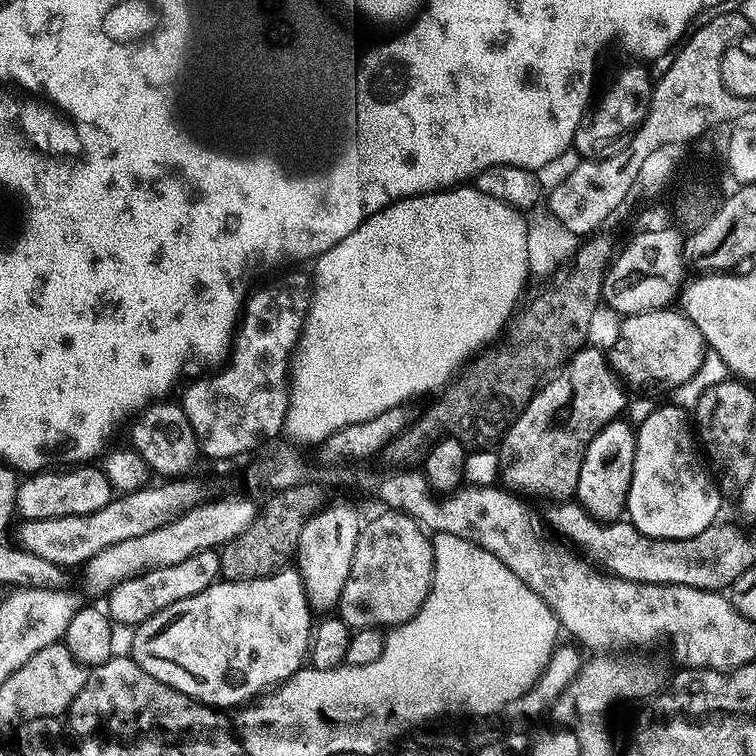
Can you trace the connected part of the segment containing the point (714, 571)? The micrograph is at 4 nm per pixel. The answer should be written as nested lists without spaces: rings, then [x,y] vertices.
[[[608,522],[604,526],[608,532],[596,532],[596,548],[600,548],[600,556],[612,564],[612,568],[620,568],[624,572],[624,580],[632,580],[638,584],[681,584],[691,588],[706,588],[709,590],[720,590],[731,585],[732,581],[744,571],[746,564],[740,559],[746,556],[744,549],[746,538],[740,534],[732,525],[717,522],[710,525],[702,534],[698,534],[693,540],[666,540],[659,542],[650,540],[641,535],[630,522]]]

